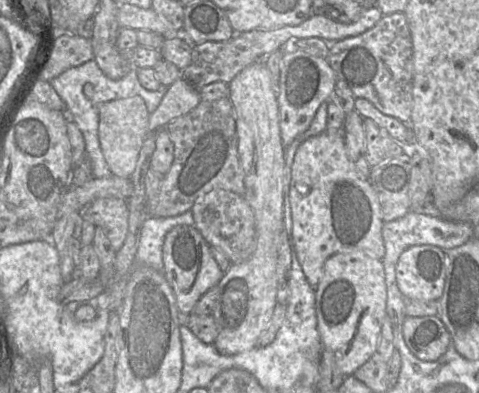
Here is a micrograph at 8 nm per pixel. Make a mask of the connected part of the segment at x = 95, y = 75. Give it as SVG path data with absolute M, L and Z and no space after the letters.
M93 59L80 66L64 71L49 82L65 103L69 113L69 120L77 126L84 137L85 151L91 164L91 177L102 178L112 175L104 158L98 137L99 108L102 103L139 96L144 99L148 112L153 113L165 94L167 87L164 85L158 90L147 90L143 88L137 79L135 70L136 69L131 69L126 76L121 79L113 80L103 73Z

